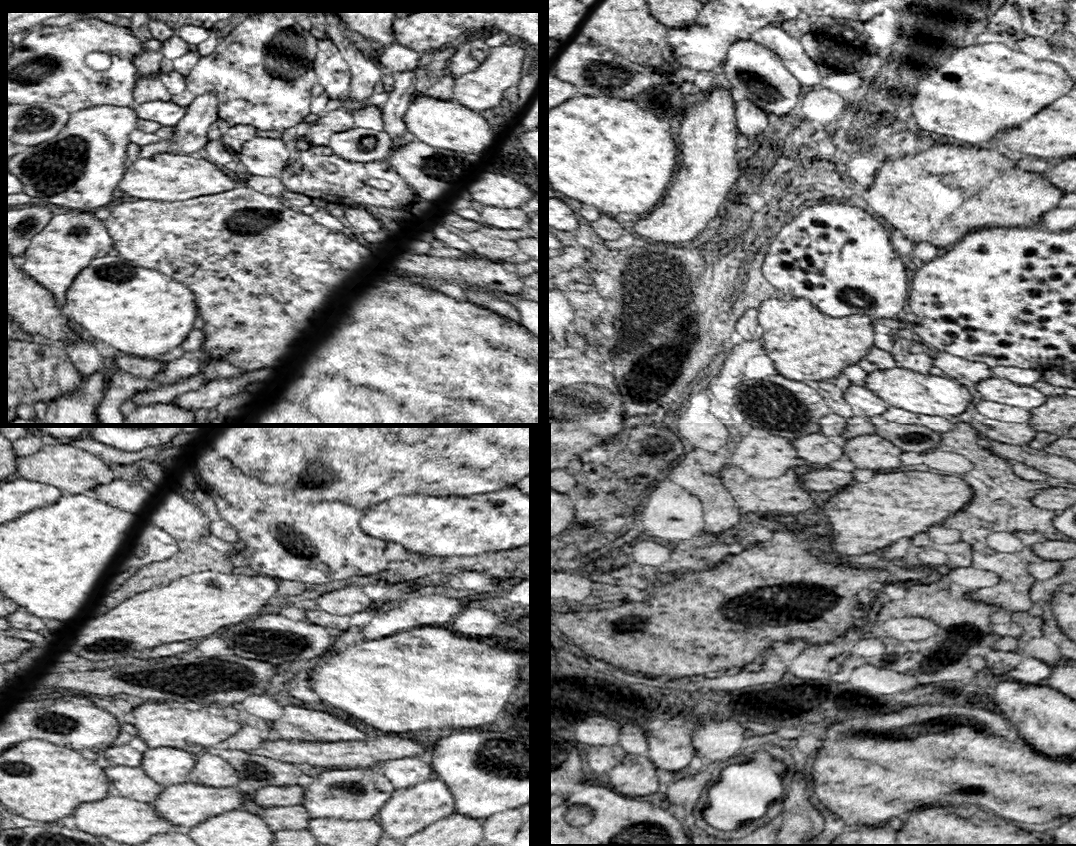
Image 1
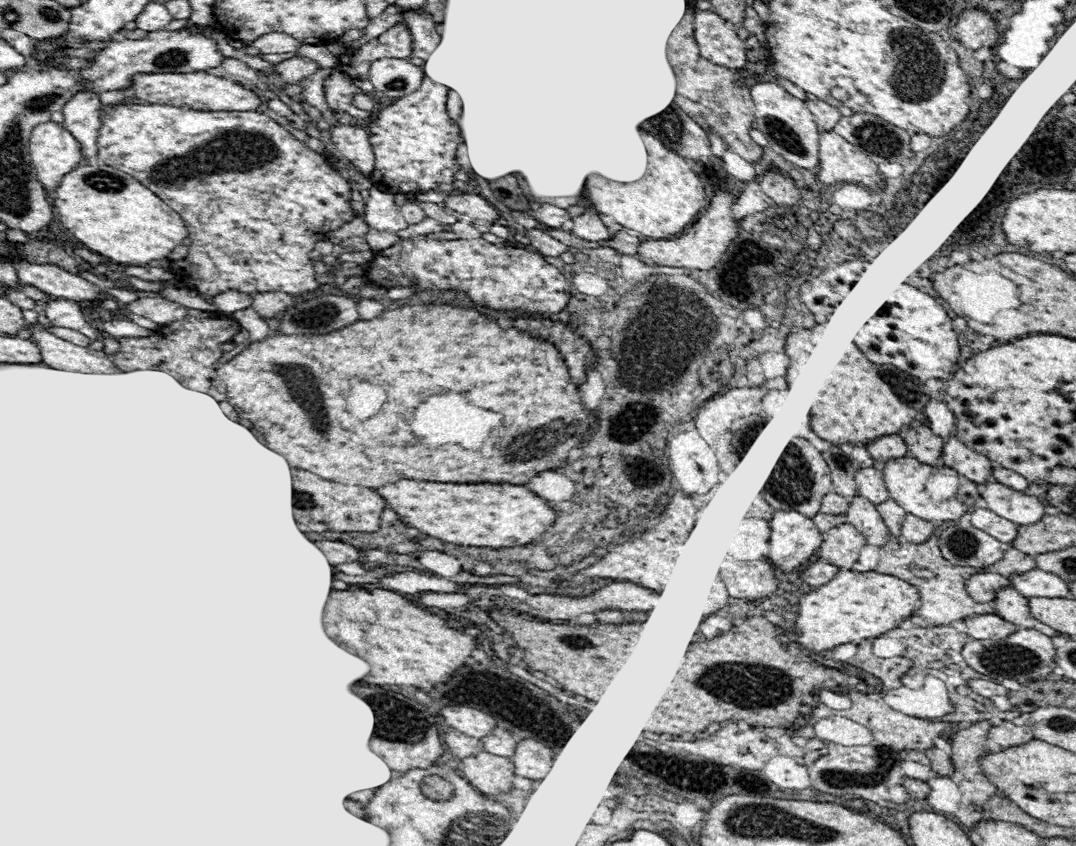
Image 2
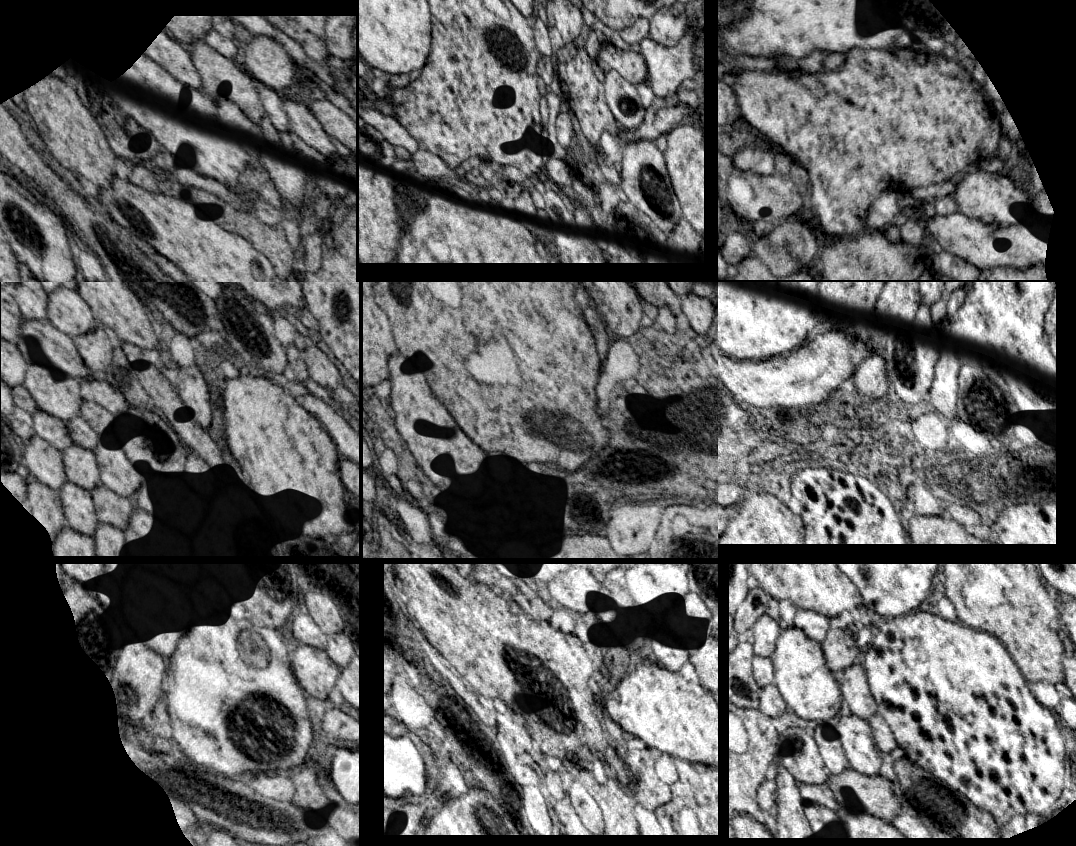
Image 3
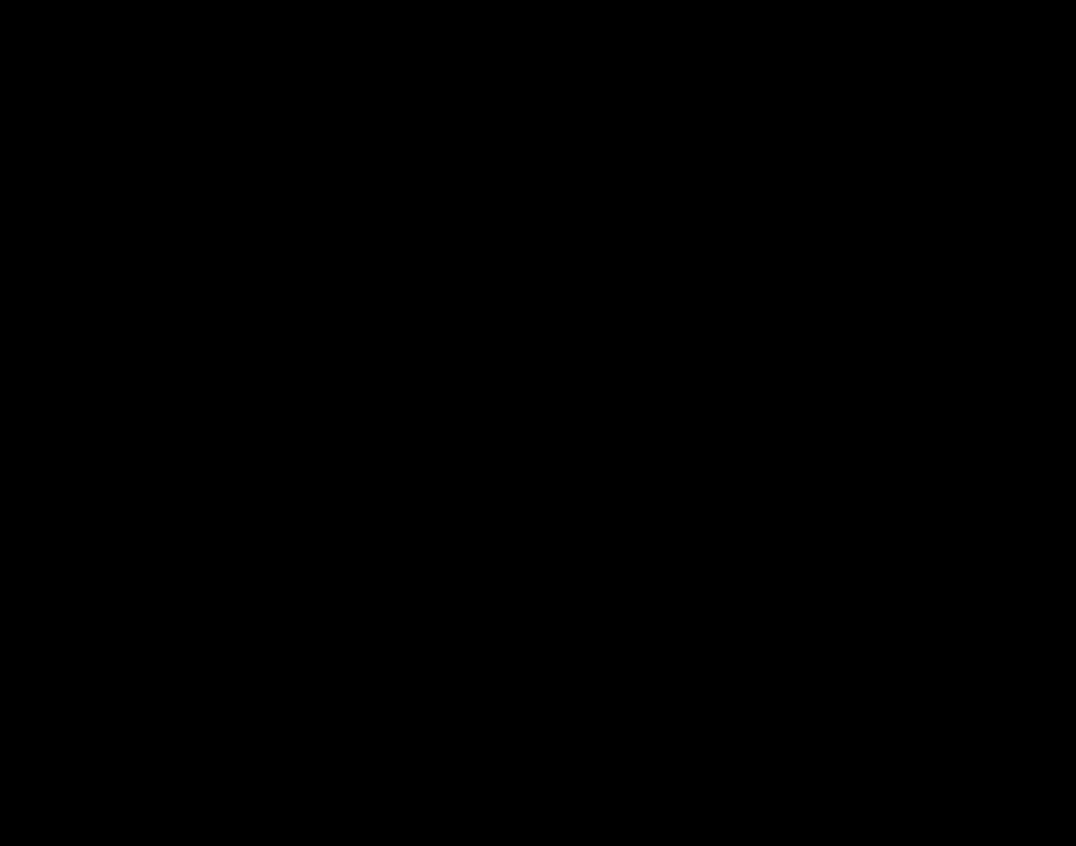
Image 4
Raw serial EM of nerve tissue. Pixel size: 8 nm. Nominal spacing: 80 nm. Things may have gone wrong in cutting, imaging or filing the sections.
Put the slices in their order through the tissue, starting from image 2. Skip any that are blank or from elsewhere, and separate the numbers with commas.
2, 3, 1

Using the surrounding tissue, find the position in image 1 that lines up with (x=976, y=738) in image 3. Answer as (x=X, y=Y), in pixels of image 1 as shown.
(x=1057, y=312)

